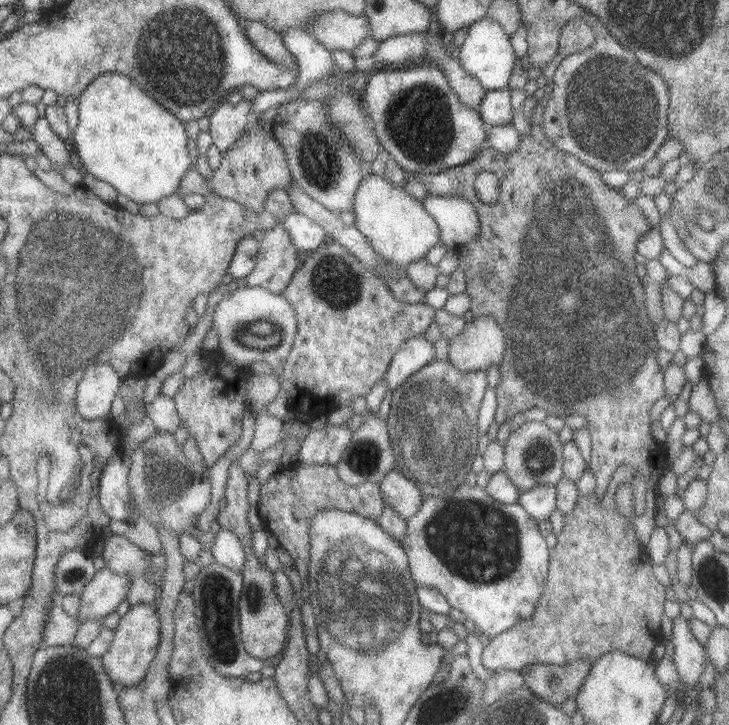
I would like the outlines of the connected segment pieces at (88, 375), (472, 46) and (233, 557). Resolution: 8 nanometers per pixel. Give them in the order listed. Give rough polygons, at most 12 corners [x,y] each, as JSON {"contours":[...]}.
{"contours":[[[108,364],[84,369],[74,410],[84,420],[109,419],[121,378]],[[487,16],[467,27],[459,66],[486,91],[507,87],[510,36]],[[219,529],[209,547],[213,561],[241,573],[241,541]]]}

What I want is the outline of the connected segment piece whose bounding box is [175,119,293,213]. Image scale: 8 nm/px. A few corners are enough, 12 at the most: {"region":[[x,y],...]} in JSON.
{"region":[[250,119],[209,178],[175,193],[215,194],[257,213],[293,182],[272,124]]}

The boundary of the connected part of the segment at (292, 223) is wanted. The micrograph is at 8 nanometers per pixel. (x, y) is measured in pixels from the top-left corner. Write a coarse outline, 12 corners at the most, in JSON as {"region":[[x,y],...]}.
{"region":[[302,214],[281,225],[296,251],[313,251],[327,241],[325,229]]}

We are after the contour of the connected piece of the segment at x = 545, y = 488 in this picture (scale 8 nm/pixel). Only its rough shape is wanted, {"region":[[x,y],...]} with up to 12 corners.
{"region":[[533,485],[516,503],[532,519],[547,520],[555,508],[555,488]]}

